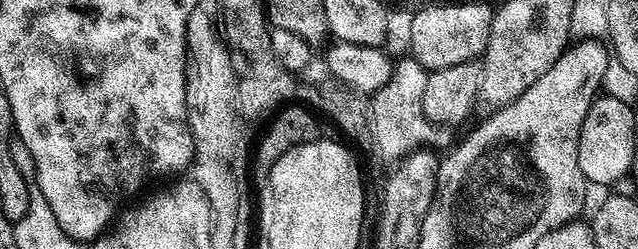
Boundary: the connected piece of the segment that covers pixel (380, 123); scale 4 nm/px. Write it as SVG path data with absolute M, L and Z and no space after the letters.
M405 56L394 62L394 71L384 88L380 88L369 99L370 104L370 140L373 149L378 149L378 154L382 158L387 158L390 164L397 163L399 160L411 154L414 150L421 148L433 148L438 152L446 152L455 145L455 127L445 126L439 122L433 122L424 114L424 84L428 71L418 63L414 57Z

